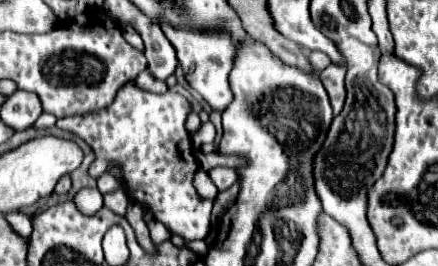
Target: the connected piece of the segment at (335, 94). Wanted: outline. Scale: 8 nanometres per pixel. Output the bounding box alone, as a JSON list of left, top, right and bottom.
[320,63,346,115]

